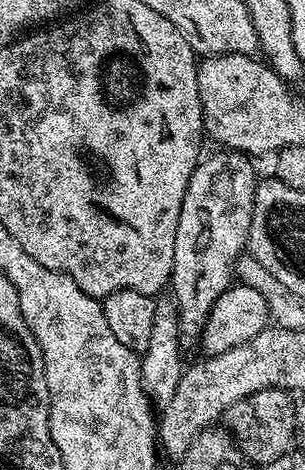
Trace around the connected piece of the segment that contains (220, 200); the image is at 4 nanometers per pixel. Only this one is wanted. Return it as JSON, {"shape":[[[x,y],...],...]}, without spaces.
{"shape":[[[207,152],[192,171],[192,179],[188,179],[188,191],[184,191],[184,203],[180,207],[180,223],[176,223],[174,266],[170,272],[169,288],[174,289],[172,300],[178,307],[178,325],[182,329],[183,342],[186,343],[197,342],[203,336],[216,299],[220,299],[223,291],[230,288],[235,280],[234,263],[243,256],[250,240],[254,192],[260,184],[259,178],[254,178],[255,162],[247,154],[214,152],[218,153]]]}

